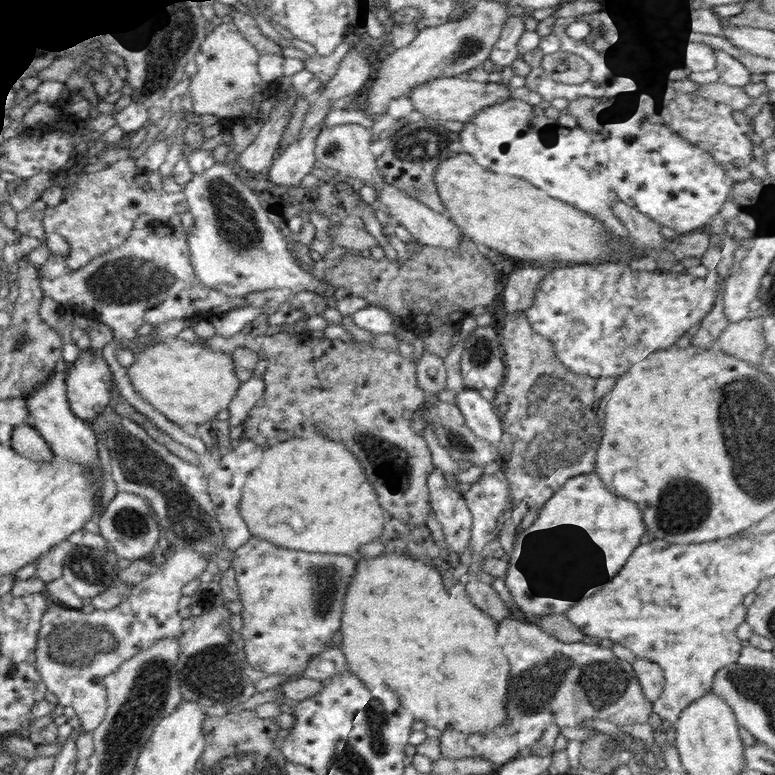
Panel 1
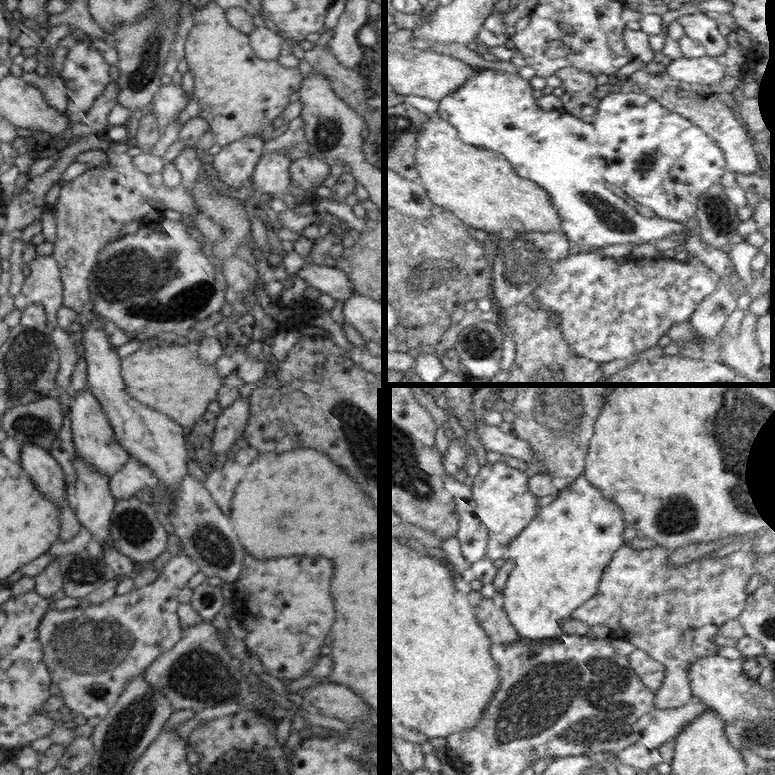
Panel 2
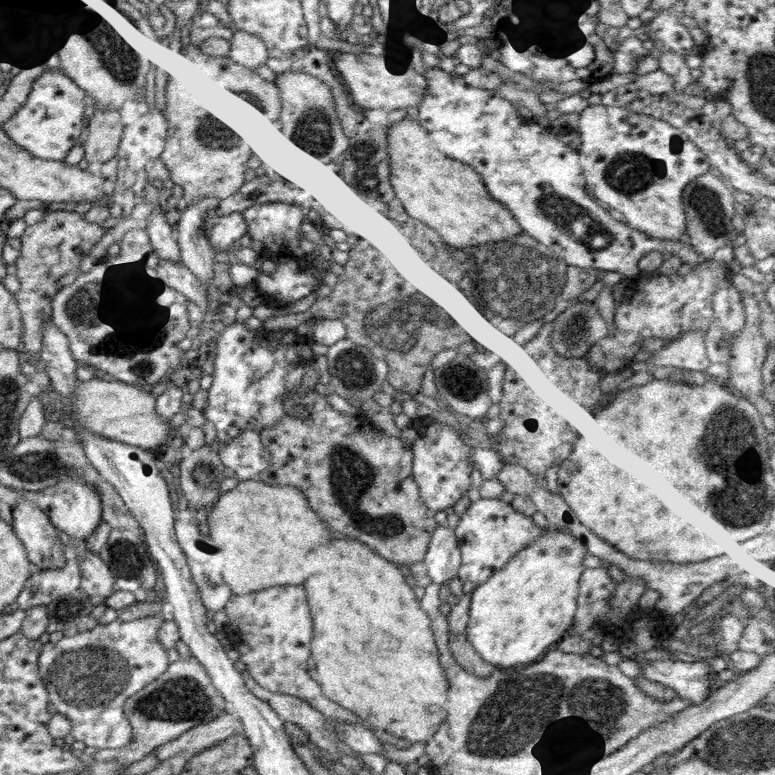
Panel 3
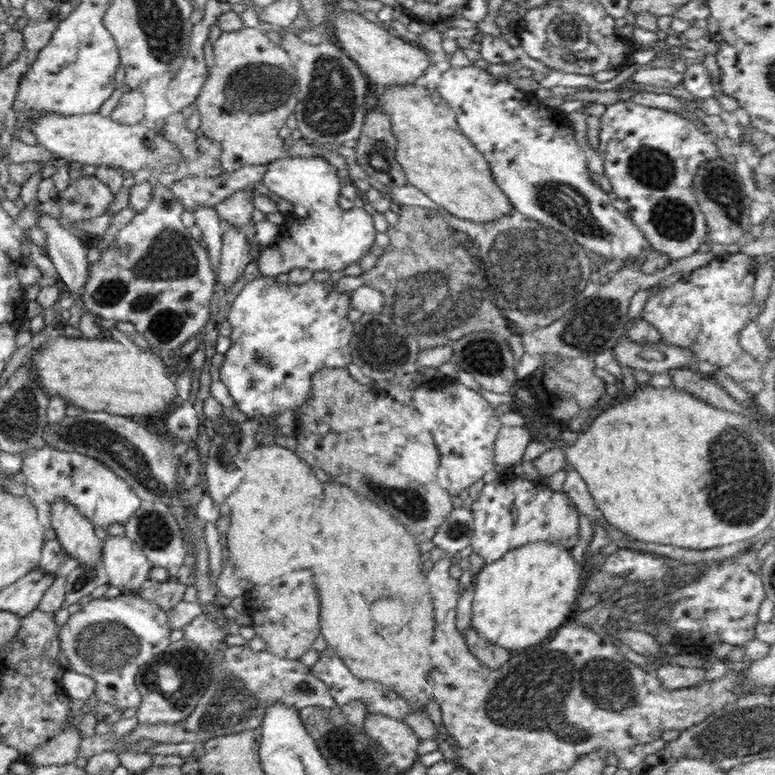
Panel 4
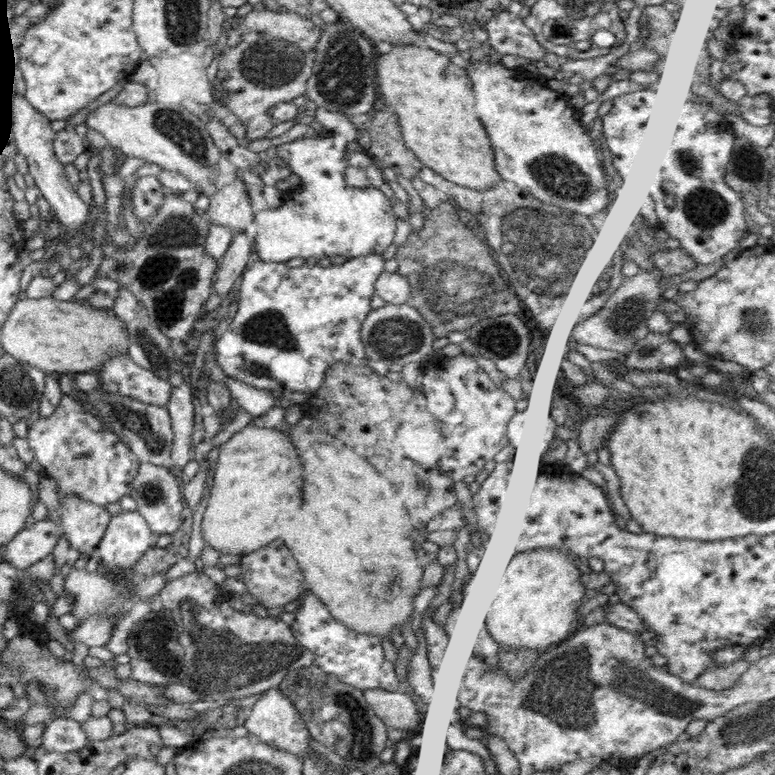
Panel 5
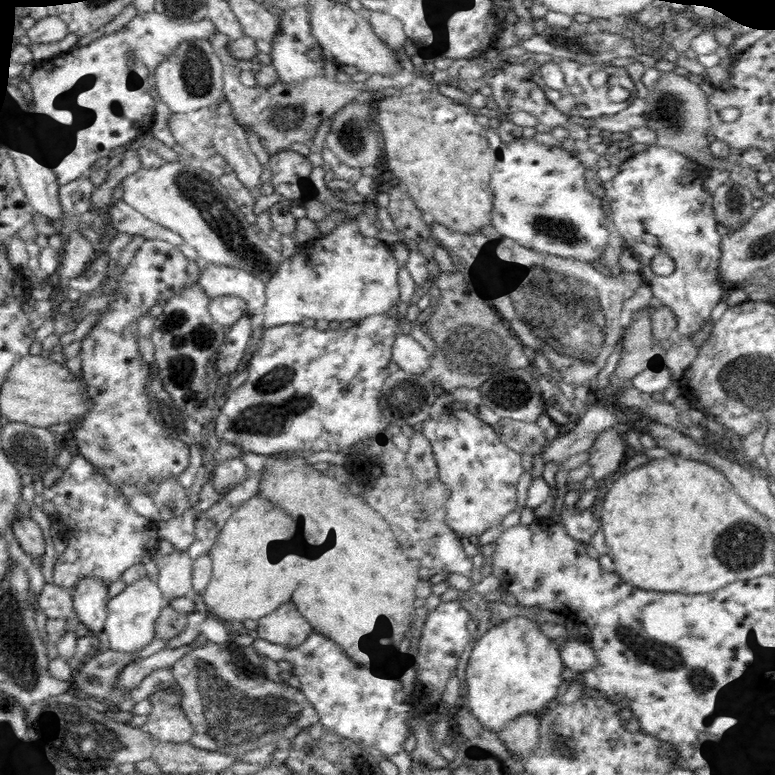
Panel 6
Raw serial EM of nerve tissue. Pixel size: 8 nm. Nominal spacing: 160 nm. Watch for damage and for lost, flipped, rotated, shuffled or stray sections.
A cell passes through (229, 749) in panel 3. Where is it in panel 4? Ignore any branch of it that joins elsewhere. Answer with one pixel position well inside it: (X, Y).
(230, 760)

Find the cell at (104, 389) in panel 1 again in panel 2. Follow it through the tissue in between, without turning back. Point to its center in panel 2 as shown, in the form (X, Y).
(93, 437)

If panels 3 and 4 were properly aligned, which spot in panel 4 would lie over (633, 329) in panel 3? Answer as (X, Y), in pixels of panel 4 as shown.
(646, 322)

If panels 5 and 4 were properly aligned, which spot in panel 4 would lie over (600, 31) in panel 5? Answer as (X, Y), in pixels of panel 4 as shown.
(587, 50)

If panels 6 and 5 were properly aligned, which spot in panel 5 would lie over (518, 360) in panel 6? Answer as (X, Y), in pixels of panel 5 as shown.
(510, 305)

